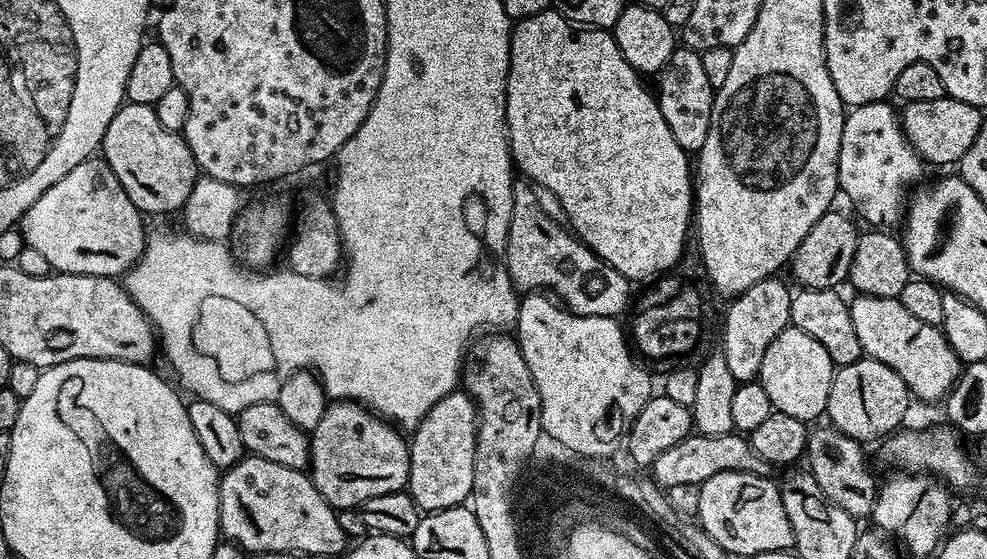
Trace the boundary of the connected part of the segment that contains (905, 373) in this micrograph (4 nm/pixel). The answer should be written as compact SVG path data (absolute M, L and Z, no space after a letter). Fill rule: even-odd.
M856 294L853 297L848 309L850 318L854 318L854 331L858 334L858 342L862 342L864 356L890 366L890 370L894 370L894 374L898 374L898 378L906 382L909 393L915 399L917 396L920 400L943 401L949 390L956 385L956 380L962 371L962 361L958 358L958 354L954 354L943 331L934 326L926 326L926 322L918 322L918 318L914 318L914 314L907 312L906 306L902 306L898 298L878 298L863 294Z

